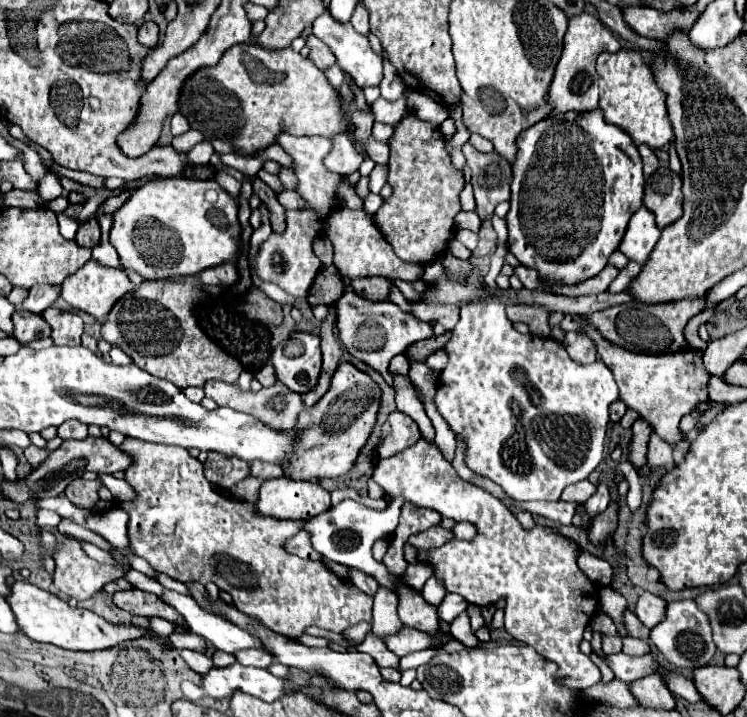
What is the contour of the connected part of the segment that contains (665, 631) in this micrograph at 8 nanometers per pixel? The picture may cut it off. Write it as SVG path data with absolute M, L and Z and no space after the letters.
M672 601L666 605L666 617L650 629L650 641L674 667L704 667L716 653L708 617L696 607L694 601Z

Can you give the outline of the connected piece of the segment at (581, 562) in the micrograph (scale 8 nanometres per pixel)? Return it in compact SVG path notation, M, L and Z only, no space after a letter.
M578 549L576 551L576 563L580 567L580 571L594 583L600 585L610 585L612 581L612 567L608 561L588 553L586 549Z

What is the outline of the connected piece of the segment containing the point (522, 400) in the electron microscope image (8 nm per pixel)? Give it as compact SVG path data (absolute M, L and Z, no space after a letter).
M498 301L462 305L460 321L456 323L456 327L452 331L452 339L448 341L446 351L450 355L450 361L448 361L446 369L440 373L440 379L438 379L436 405L438 405L440 415L448 421L448 425L456 433L456 437L462 437L466 441L466 445L468 445L466 465L472 471L476 471L478 475L488 477L494 483L498 483L516 501L558 501L564 487L586 479L596 469L596 465L602 461L604 441L606 441L606 427L608 427L608 421L610 421L608 419L608 405L618 399L618 387L614 383L612 371L600 359L590 363L590 365L578 365L576 361L570 359L570 355L566 353L562 343L558 343L554 339L542 339L542 337L536 337L536 335L530 335L530 333L528 335L518 333L512 327L510 319L506 317L506 306L498 303Z

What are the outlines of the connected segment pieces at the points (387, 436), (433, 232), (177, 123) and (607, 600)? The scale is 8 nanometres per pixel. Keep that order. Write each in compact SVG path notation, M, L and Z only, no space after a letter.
M394 411L388 415L386 423L382 425L382 441L378 445L378 457L390 457L420 439L420 429L414 419L408 415Z
M406 115L398 123L388 145L388 183L394 193L378 209L374 223L400 259L424 265L442 255L448 235L454 231L454 215L460 211L458 193L464 187L464 177L452 167L450 155L444 149L444 137L432 123L420 121L414 115Z
M174 113L172 115L172 135L176 137L176 135L182 135L182 133L186 133L190 129L190 125L188 125L188 121L184 119L184 115L180 115L180 113Z
M600 587L598 599L600 599L602 611L614 619L614 625L620 631L620 635L626 637L626 631L624 631L624 625L622 625L622 613L628 607L626 599L616 589L612 589L612 587Z

